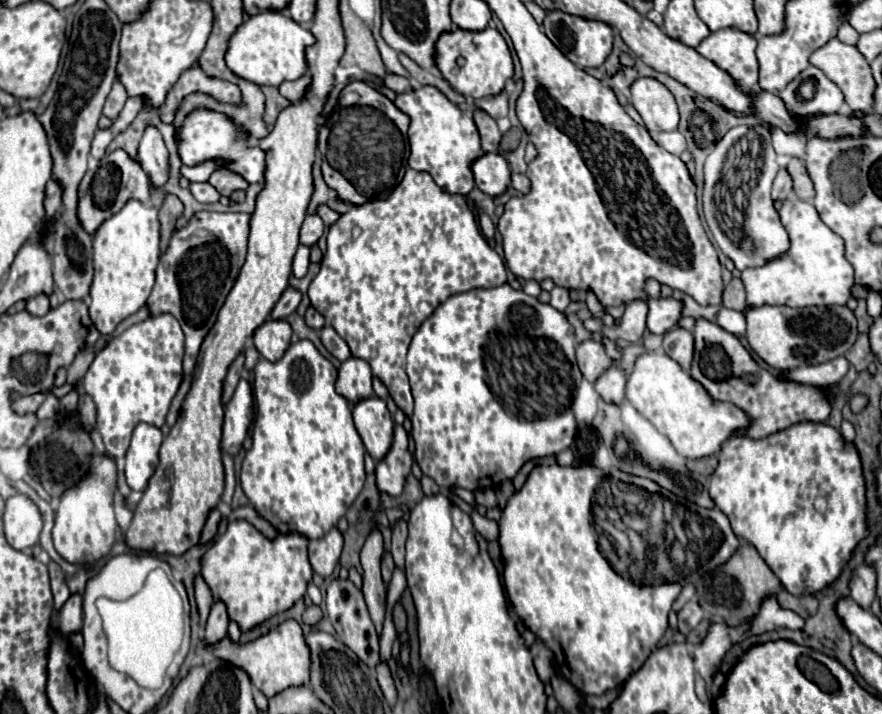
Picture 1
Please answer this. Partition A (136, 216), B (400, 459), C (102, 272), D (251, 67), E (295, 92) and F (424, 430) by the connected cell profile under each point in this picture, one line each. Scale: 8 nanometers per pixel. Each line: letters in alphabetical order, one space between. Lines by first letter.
A C
B
D
E
F

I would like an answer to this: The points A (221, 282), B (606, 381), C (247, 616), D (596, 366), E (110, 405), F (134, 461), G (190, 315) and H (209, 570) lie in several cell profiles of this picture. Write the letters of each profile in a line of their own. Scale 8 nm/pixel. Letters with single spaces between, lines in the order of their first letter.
A G
B
C H
D
E
F

